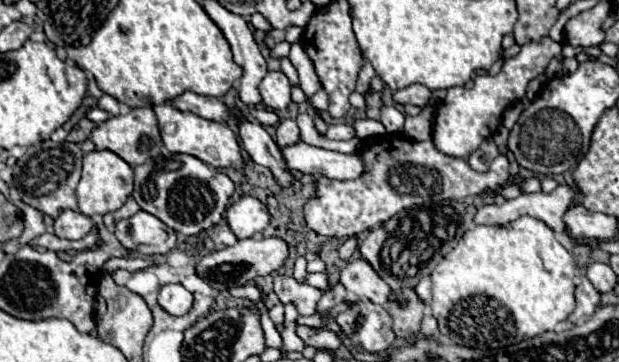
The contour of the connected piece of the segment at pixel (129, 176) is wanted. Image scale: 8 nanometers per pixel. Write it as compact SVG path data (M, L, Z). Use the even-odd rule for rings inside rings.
M93 150L83 158L83 176L77 186L79 212L83 212L85 216L103 216L107 212L119 210L119 206L123 206L131 192L133 192L133 170L117 154L111 154L109 150Z

